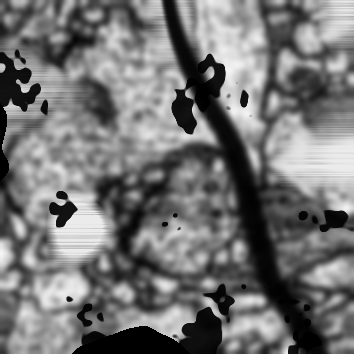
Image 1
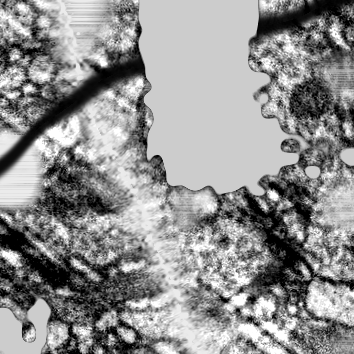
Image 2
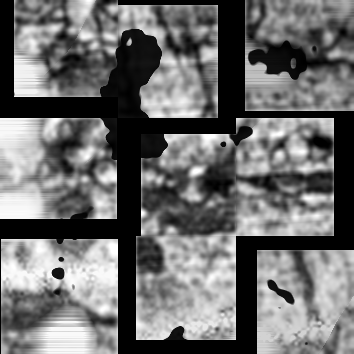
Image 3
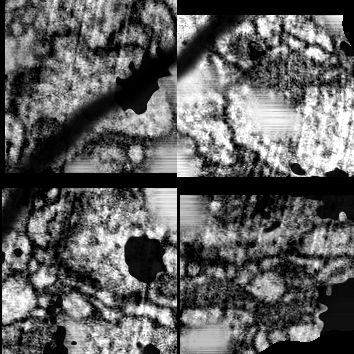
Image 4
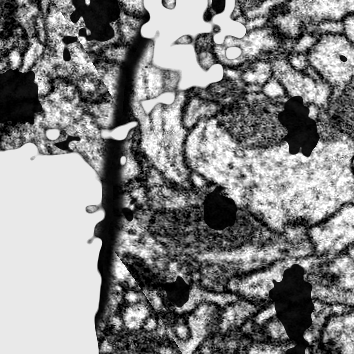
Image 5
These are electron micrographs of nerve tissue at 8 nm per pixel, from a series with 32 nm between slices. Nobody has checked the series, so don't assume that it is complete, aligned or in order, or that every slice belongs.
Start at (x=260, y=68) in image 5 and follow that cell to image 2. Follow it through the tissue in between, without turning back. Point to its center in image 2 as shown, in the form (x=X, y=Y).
(x=39, y=73)

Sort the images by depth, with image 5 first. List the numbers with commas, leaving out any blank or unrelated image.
5, 1, 4, 3, 2

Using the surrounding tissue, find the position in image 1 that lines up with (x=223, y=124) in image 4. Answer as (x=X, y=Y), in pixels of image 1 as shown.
(x=260, y=150)

